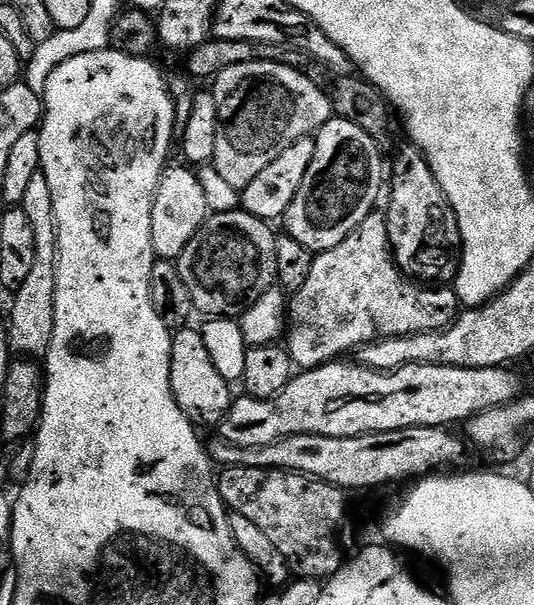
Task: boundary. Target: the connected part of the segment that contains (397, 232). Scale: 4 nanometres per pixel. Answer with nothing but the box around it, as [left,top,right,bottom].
[385,145,463,285]

